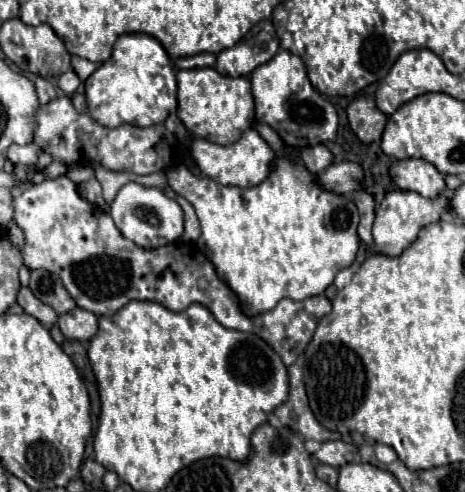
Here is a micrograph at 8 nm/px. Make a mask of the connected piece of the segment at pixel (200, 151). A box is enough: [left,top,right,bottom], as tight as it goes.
[190,129,276,187]

